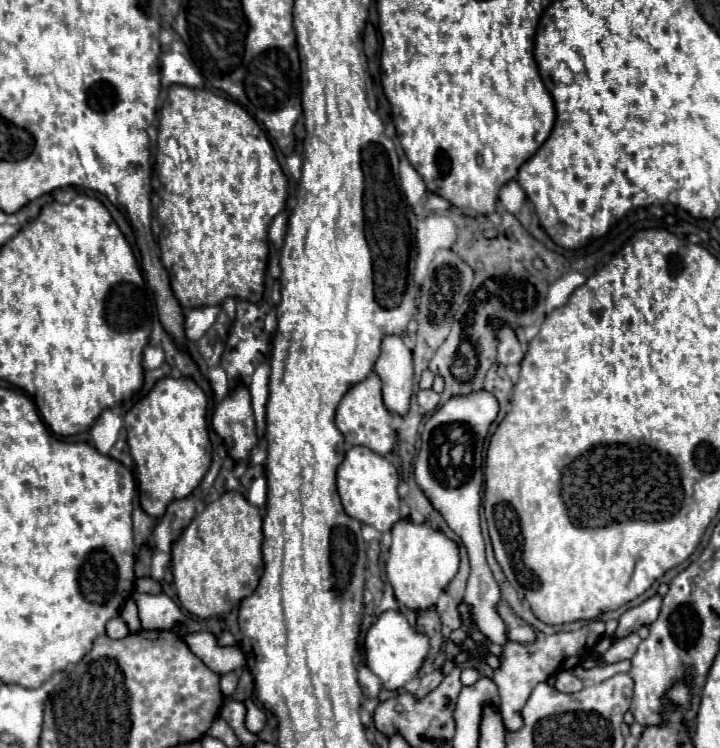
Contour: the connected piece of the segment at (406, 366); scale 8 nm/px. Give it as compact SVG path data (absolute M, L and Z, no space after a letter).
M390 334L382 338L382 352L374 364L374 372L382 380L386 408L396 414L406 414L414 390L414 364L412 350L400 336Z

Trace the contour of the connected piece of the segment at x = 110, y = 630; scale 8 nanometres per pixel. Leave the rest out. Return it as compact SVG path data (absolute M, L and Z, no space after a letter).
M120 616L112 618L112 620L106 624L106 636L112 638L112 640L126 638L128 634L130 634L130 632L128 632L128 628L126 628L126 624L124 624L124 620L122 620Z

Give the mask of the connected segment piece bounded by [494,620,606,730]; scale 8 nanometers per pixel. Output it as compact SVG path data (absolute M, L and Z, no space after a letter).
M594 620L580 630L574 632L556 632L556 634L542 634L536 630L536 640L530 644L520 644L516 640L506 640L502 648L502 658L500 658L500 668L494 670L494 682L500 690L500 714L504 718L504 724L508 730L518 730L522 726L522 720L518 718L518 710L524 706L526 698L530 696L532 688L538 682L546 682L554 674L562 670L572 670L576 668L584 658L588 658L600 638L604 636L606 624L602 620Z

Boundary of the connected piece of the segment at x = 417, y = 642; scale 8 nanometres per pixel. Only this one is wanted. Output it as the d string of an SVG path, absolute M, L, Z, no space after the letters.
M388 610L382 612L376 622L370 626L364 638L364 650L366 650L366 666L382 680L382 686L386 690L398 690L412 678L416 678L426 654L428 654L428 636L424 632L418 632L414 626L408 624L406 616L400 610Z

